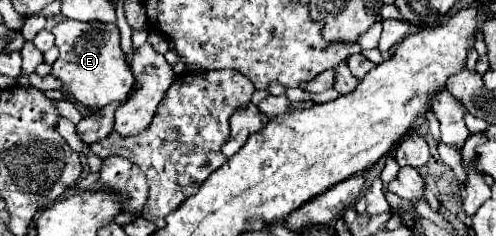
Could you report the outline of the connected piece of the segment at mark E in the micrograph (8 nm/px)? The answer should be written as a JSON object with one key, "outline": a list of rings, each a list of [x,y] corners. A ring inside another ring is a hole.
{"outline":[[[62,20],[52,28],[56,38],[56,46],[60,50],[58,60],[52,64],[52,76],[64,82],[64,90],[72,94],[72,98],[86,108],[102,108],[108,102],[124,102],[134,86],[134,76],[128,70],[128,60],[120,50],[120,30],[116,24],[108,26],[104,22],[78,22],[78,20]]]}

